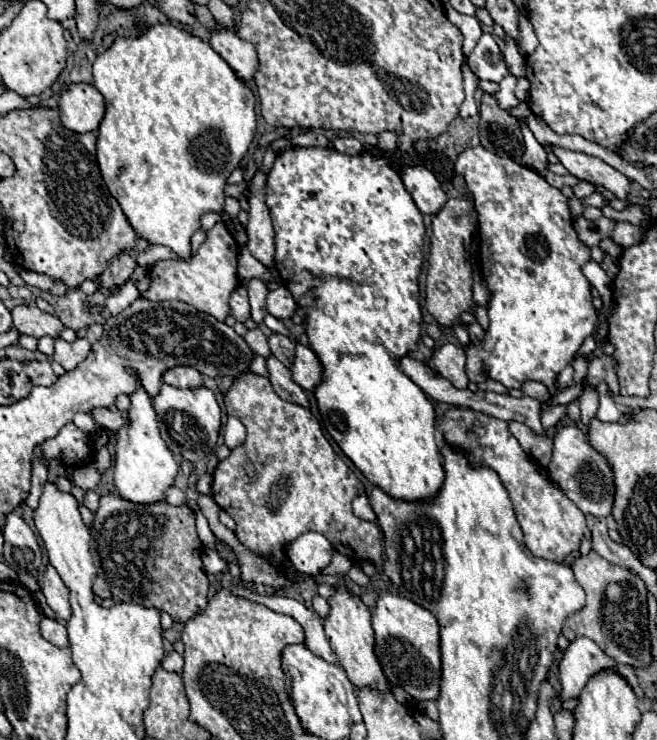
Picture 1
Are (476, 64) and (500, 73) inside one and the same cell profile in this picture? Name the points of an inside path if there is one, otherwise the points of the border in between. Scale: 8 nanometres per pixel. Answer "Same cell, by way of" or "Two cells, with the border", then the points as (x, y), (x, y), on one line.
Same cell, by way of (482, 65)

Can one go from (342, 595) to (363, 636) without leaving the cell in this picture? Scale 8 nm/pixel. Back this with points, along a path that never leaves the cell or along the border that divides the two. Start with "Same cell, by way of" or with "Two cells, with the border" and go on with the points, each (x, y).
Same cell, by way of (353, 615)

